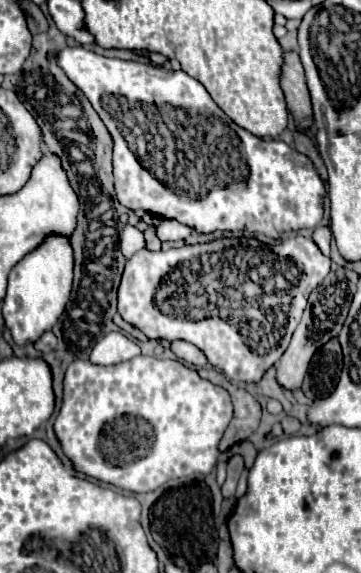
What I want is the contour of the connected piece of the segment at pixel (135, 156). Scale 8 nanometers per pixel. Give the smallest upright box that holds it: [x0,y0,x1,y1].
[58,47,324,239]

